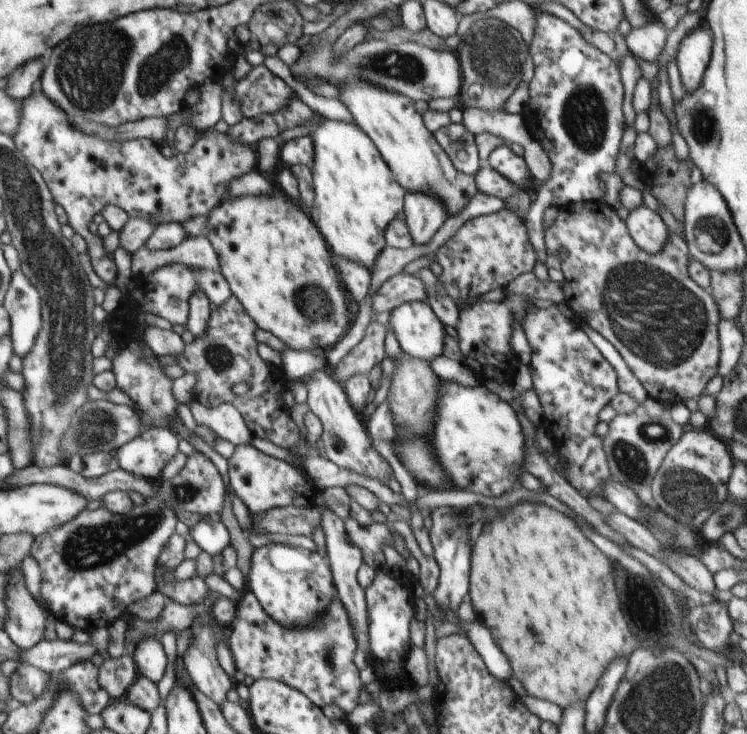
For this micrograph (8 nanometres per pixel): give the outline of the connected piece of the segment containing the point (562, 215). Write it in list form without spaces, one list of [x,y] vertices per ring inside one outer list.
[[[601,201],[580,202],[575,204],[568,204],[568,206],[560,207],[558,216],[554,223],[544,230],[544,244],[547,256],[557,256],[560,249],[564,248],[568,251],[565,258],[562,258],[561,268],[564,272],[565,280],[561,283],[562,292],[564,292],[564,304],[568,309],[580,316],[584,322],[587,322],[592,329],[600,333],[614,348],[622,355],[624,362],[628,365],[634,376],[642,384],[648,396],[662,404],[677,405],[684,403],[686,400],[698,399],[703,395],[707,388],[708,382],[714,376],[717,376],[719,366],[720,344],[718,338],[718,324],[720,323],[720,314],[718,306],[714,302],[710,292],[703,290],[696,282],[692,281],[689,276],[688,266],[690,259],[689,250],[686,240],[682,234],[674,232],[669,234],[668,242],[664,244],[662,252],[658,254],[648,254],[641,250],[632,240],[626,222],[619,217],[619,214]]]

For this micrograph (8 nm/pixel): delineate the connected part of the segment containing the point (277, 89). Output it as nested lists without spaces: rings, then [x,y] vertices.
[[[265,66],[253,67],[246,78],[236,80],[234,96],[240,102],[240,112],[243,117],[256,118],[260,114],[276,114],[290,100],[297,98],[296,92]]]

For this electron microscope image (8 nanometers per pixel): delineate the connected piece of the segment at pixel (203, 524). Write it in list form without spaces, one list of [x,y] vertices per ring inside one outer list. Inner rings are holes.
[[[204,517],[190,526],[188,532],[198,547],[212,557],[222,554],[224,548],[231,546],[230,534],[219,518],[212,520]]]

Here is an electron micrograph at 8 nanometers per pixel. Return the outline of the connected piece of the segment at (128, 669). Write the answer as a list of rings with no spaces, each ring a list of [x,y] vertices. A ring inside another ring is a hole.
[[[125,653],[120,658],[104,660],[98,669],[98,684],[114,699],[123,699],[138,677],[133,656]]]

